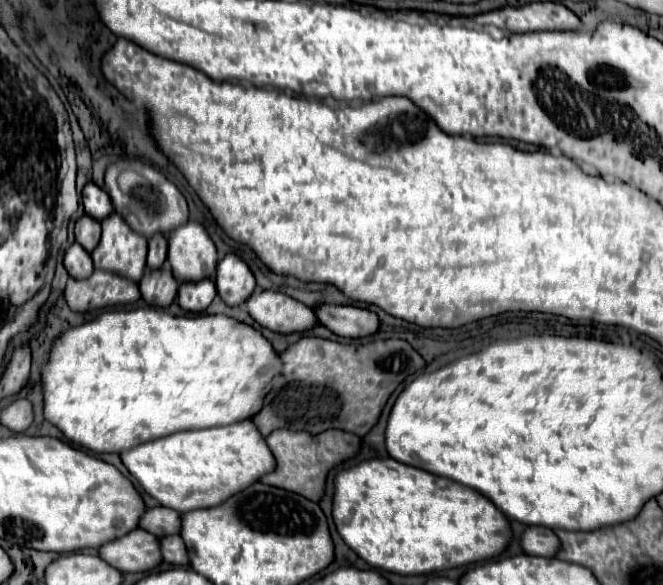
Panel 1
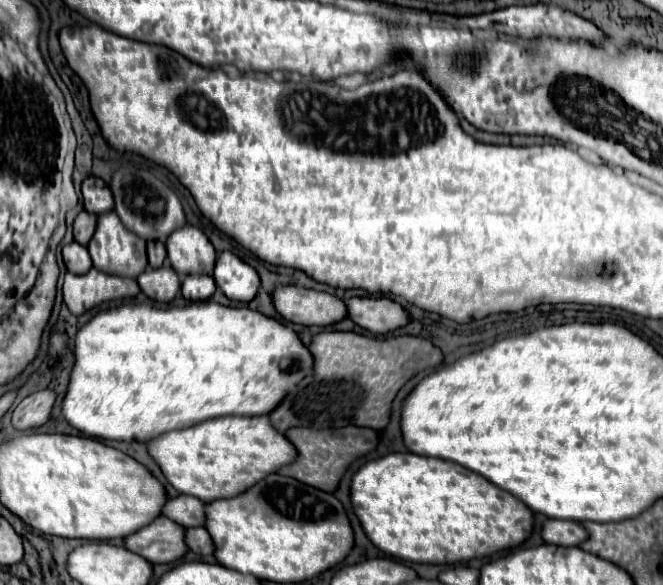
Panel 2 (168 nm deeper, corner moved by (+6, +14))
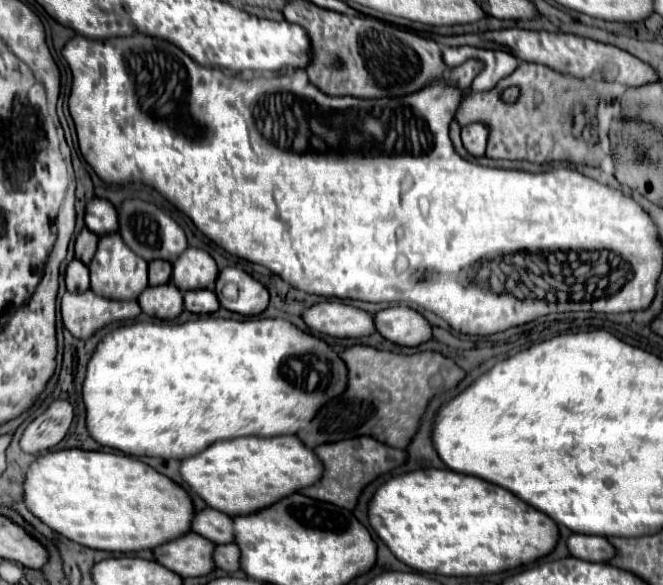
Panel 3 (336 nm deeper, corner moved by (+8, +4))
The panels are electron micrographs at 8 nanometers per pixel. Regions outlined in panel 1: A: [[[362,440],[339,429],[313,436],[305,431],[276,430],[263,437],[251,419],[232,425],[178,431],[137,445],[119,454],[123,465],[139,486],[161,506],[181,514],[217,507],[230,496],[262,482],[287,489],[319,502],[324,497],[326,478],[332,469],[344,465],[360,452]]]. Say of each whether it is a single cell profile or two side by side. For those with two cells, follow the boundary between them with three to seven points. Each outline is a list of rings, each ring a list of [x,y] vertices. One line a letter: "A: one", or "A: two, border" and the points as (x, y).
A: two, border (265, 437), (266, 446), (273, 454), (275, 465), (274, 469), (265, 474), (259, 481)

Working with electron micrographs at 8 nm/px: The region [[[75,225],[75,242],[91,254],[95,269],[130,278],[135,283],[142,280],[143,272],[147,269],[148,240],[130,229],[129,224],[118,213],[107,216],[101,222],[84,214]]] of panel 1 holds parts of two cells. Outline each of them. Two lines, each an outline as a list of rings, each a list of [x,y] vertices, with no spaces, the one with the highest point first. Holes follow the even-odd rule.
[[[115,212],[101,221],[101,239],[91,254],[93,267],[130,278],[138,283],[147,269],[147,248],[148,240],[130,229],[129,224]]]
[[[88,215],[81,216],[75,223],[74,233],[76,243],[79,243],[85,251],[92,254],[101,239],[101,222]]]

